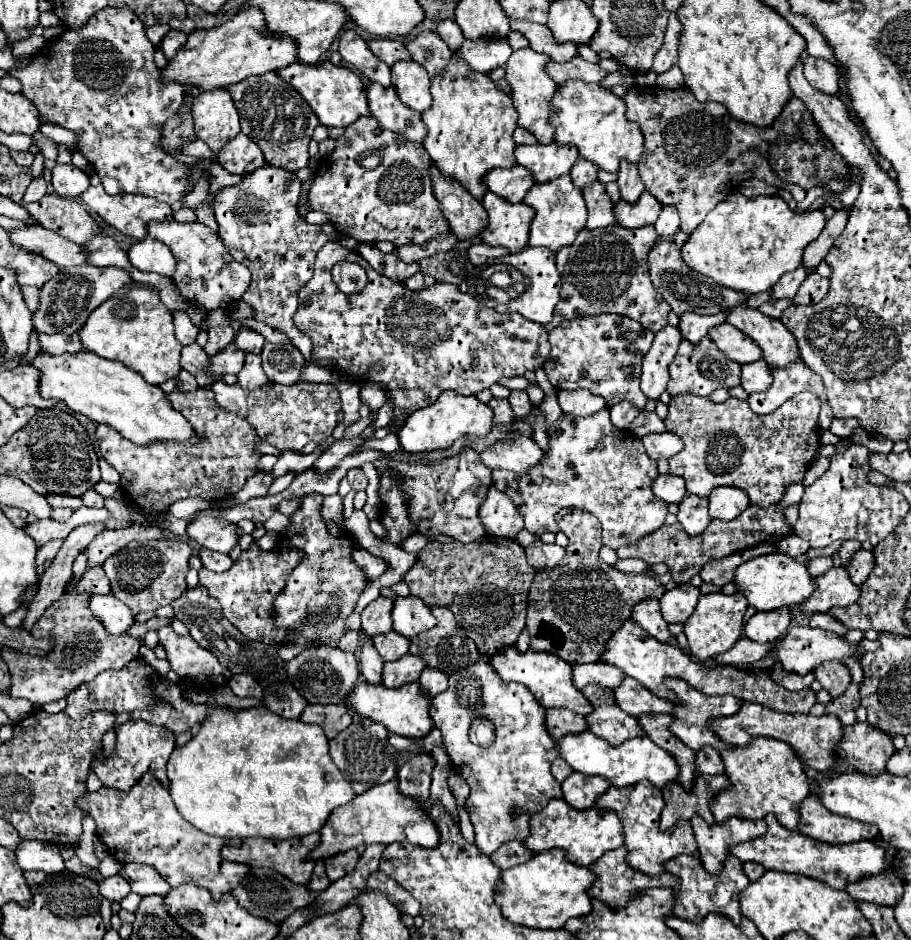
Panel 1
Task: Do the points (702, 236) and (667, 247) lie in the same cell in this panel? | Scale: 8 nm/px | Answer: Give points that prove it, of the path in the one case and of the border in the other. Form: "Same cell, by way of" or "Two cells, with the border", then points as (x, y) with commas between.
Two cells, with the border (689, 235), (688, 241), (684, 244), (681, 253), (688, 268), (707, 276), (709, 279), (715, 280), (726, 288), (733, 288), (738, 292), (745, 293)

